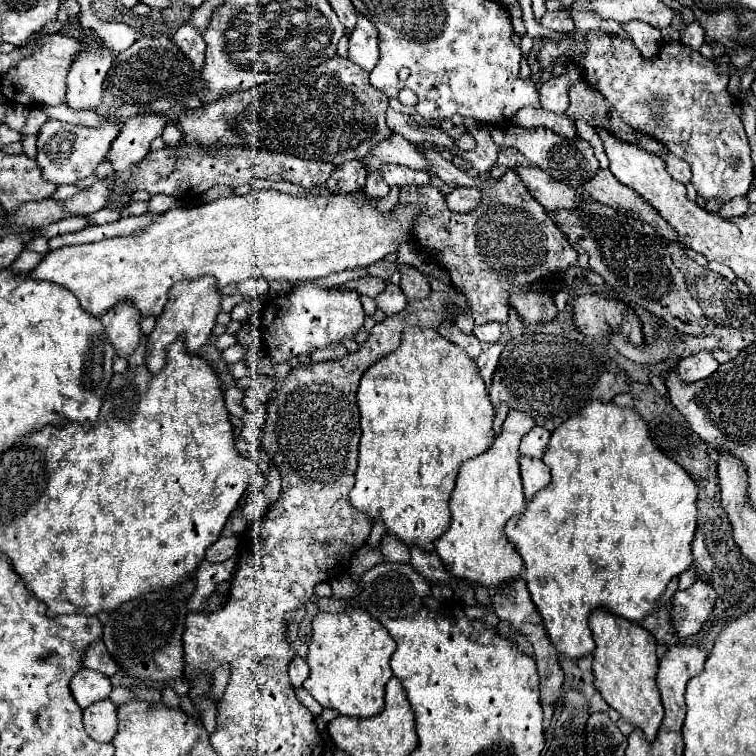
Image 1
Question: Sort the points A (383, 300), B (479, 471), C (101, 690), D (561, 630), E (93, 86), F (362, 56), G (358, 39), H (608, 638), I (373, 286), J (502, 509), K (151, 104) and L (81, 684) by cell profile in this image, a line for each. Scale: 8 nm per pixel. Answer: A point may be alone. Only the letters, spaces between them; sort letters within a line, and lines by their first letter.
A
B J
C L
D
E
F G
H
I
K

